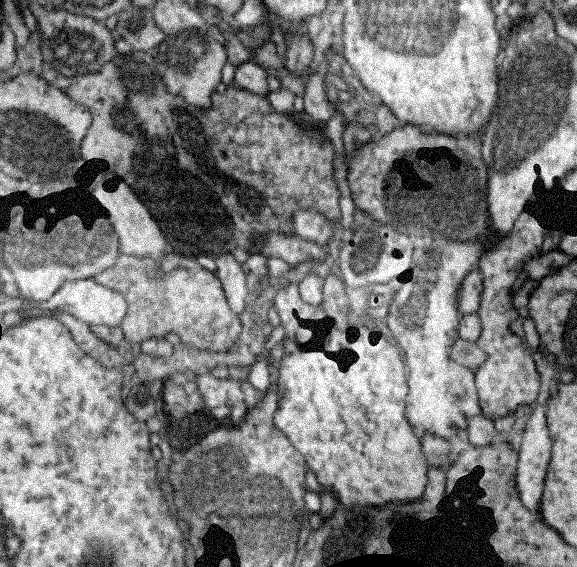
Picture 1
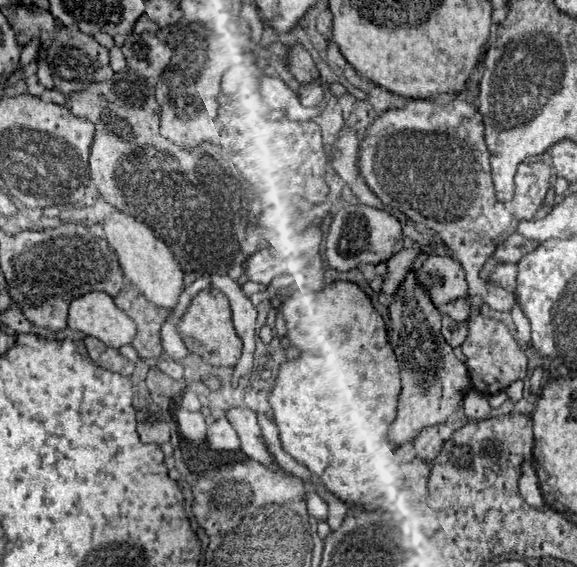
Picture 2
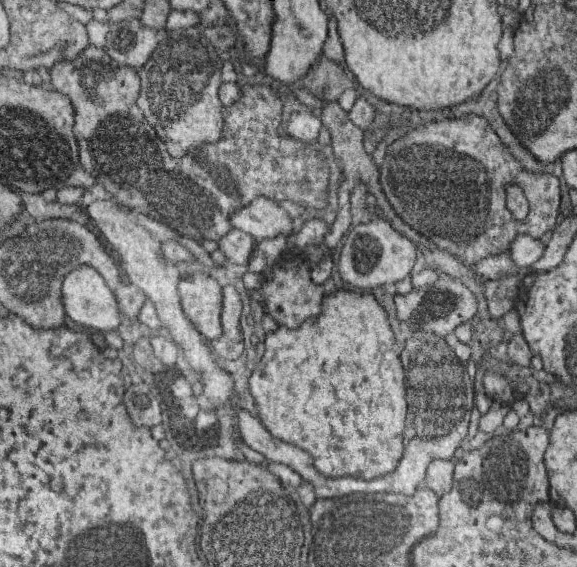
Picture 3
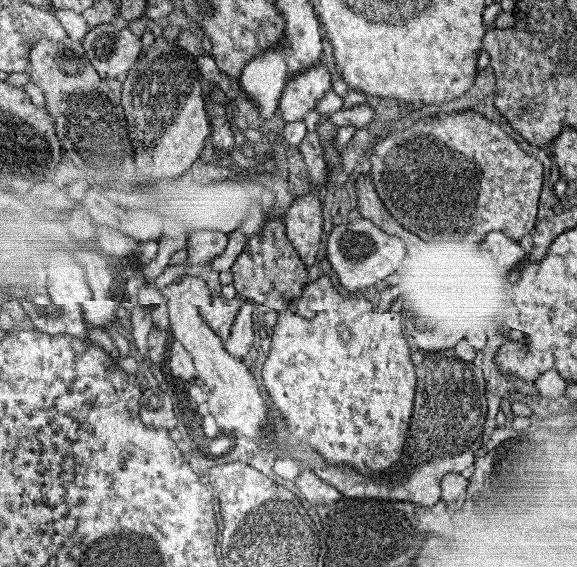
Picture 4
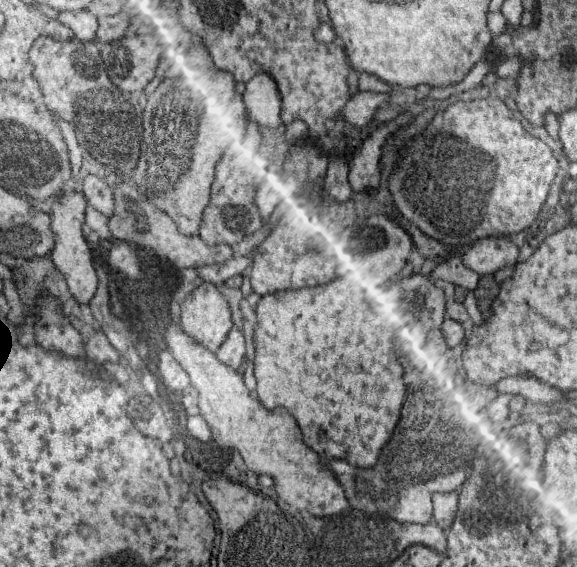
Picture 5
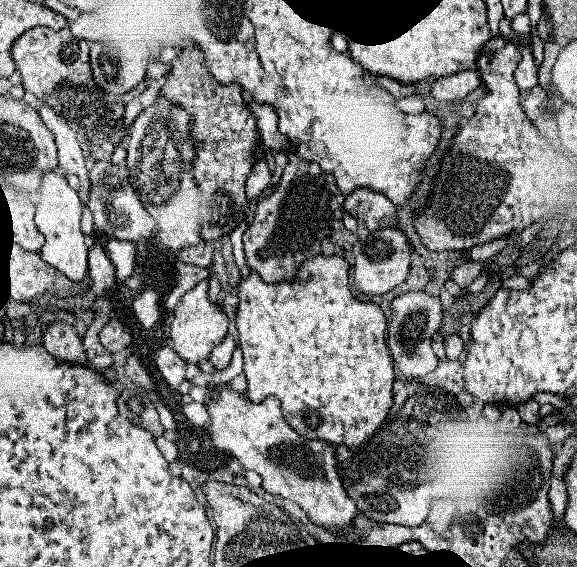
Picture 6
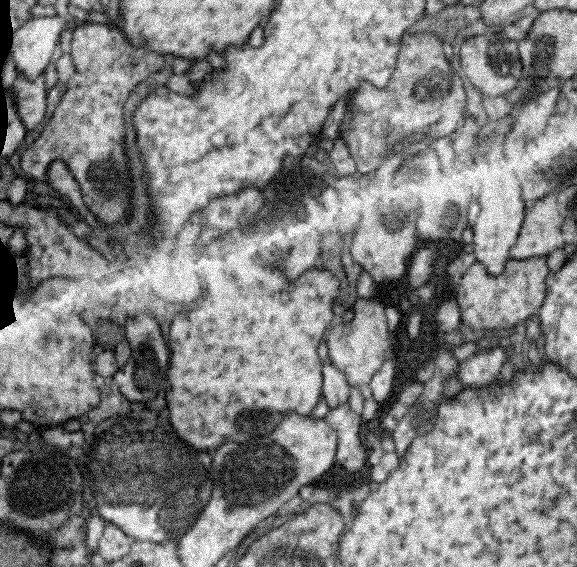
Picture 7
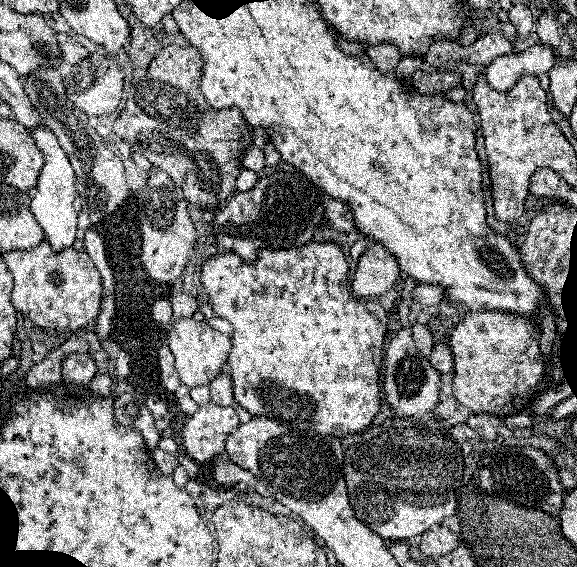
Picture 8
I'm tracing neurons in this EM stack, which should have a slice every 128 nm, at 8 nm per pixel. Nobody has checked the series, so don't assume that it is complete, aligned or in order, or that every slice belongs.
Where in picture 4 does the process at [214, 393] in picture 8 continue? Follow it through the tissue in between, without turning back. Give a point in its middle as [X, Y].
[242, 337]

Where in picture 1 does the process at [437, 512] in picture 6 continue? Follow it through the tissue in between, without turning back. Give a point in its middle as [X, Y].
[437, 451]

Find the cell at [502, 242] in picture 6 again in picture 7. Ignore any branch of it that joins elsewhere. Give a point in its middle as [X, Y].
[58, 178]

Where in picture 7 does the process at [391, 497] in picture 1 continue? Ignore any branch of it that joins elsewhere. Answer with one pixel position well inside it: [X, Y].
[248, 357]

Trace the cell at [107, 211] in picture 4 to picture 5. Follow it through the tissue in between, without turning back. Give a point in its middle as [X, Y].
[98, 193]

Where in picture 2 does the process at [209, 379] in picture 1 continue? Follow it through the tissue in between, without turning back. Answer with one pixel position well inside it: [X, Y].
[245, 422]

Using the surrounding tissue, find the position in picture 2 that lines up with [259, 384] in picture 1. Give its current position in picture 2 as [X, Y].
[270, 404]

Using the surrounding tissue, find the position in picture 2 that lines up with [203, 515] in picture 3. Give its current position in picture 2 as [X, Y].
[214, 535]

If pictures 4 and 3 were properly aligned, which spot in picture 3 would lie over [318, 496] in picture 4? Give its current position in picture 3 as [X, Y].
[304, 495]

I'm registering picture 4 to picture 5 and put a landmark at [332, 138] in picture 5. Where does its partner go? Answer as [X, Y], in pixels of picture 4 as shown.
[324, 144]

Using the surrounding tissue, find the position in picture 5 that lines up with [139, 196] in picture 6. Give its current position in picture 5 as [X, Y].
[145, 203]

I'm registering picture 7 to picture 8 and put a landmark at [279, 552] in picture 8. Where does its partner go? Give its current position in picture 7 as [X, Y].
[275, 562]

